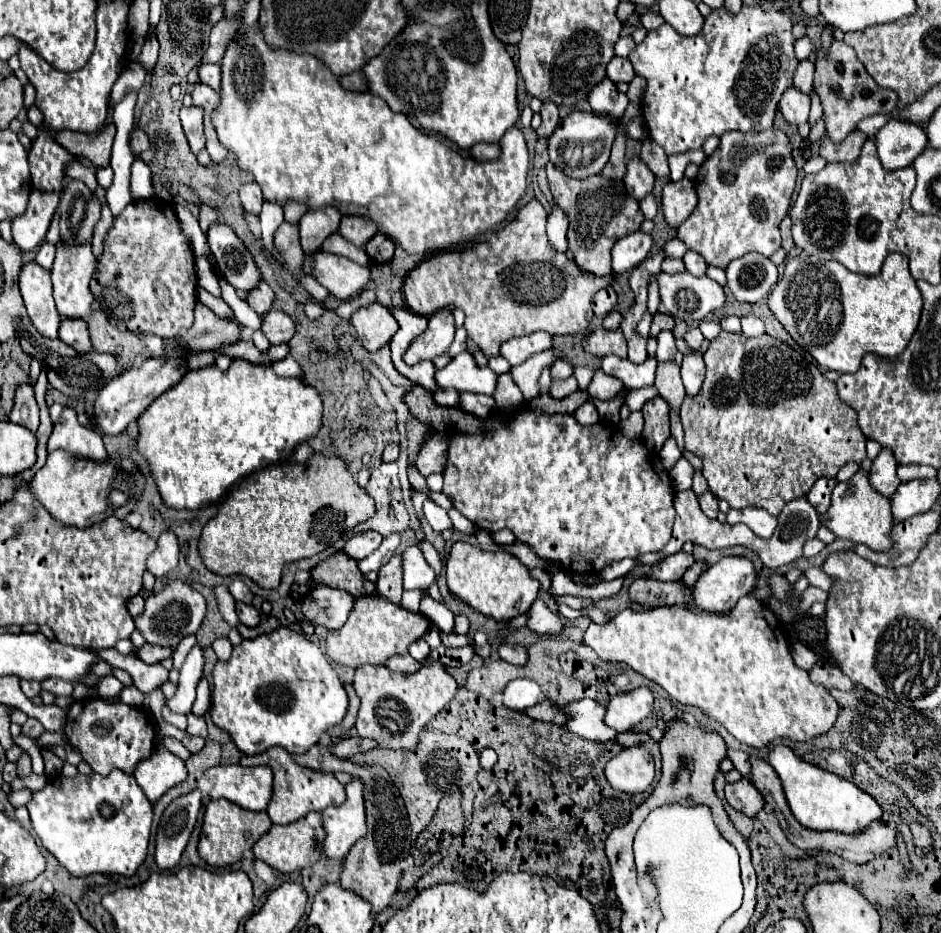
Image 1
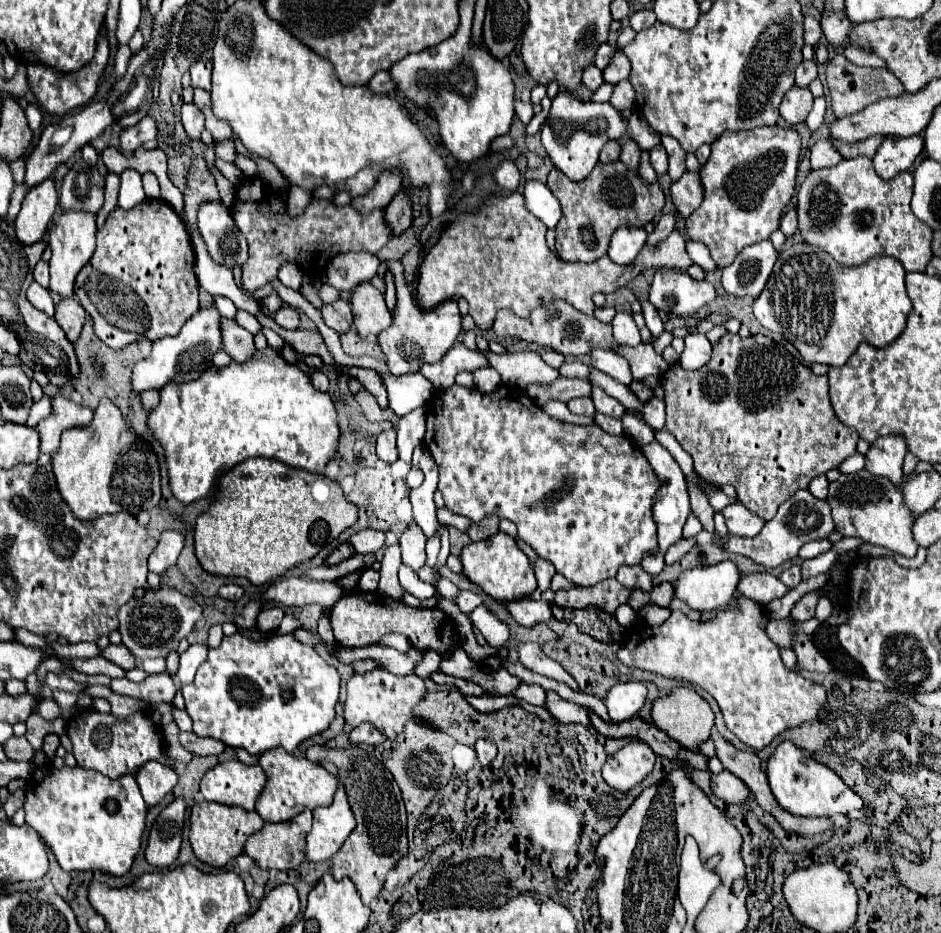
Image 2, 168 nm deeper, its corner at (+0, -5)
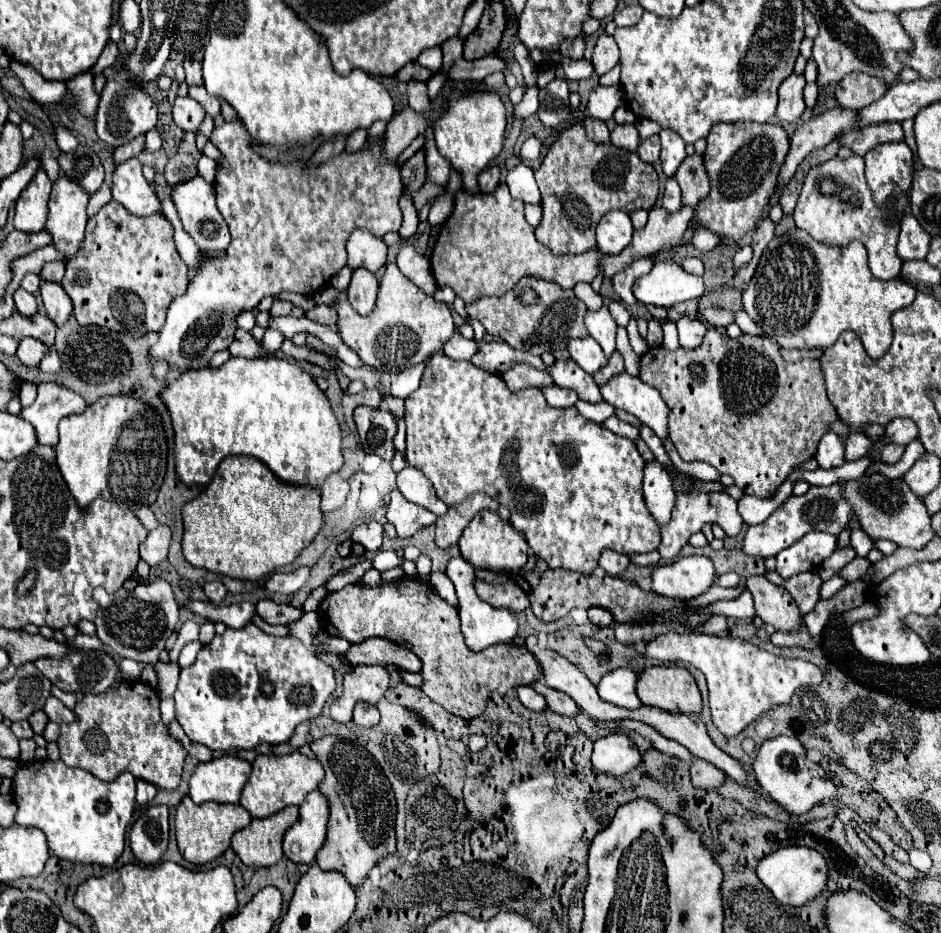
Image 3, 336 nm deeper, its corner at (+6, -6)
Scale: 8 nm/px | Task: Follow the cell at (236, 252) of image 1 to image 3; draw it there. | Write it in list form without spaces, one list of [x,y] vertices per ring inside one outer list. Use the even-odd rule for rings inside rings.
[[[196,175],[194,179],[174,187],[170,195],[172,195],[172,199],[178,207],[178,215],[182,219],[184,231],[196,241],[196,245],[200,249],[214,249],[214,251],[228,249],[230,233],[228,233],[228,225],[226,225],[224,217],[220,215],[220,211],[216,207],[216,197],[214,197],[214,187],[212,185],[208,185],[200,175]]]

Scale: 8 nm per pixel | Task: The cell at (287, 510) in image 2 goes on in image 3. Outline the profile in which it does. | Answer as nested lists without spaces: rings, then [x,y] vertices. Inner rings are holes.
[[[246,455],[226,457],[220,463],[214,479],[200,493],[200,497],[182,507],[184,557],[190,565],[208,569],[212,573],[222,573],[242,581],[260,581],[262,577],[274,573],[276,569],[290,565],[300,555],[300,551],[306,545],[310,545],[324,529],[320,499],[322,495],[318,489],[308,485],[284,483],[264,463],[254,461],[252,457]]]

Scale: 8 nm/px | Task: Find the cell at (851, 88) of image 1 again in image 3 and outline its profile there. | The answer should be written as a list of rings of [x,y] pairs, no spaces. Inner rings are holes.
[[[854,71],[840,81],[840,87],[834,89],[834,95],[840,107],[862,109],[862,107],[872,105],[880,97],[884,97],[886,91],[888,91],[888,85],[882,79],[872,77],[868,73]]]

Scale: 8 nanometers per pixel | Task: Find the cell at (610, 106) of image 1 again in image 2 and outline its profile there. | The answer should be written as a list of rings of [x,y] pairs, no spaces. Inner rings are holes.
[[[586,66],[586,70],[582,72],[582,84],[588,86],[590,90],[596,90],[602,82],[602,72],[596,66]]]

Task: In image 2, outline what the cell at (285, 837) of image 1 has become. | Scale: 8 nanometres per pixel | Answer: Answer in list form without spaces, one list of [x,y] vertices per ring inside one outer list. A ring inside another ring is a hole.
[[[304,810],[296,818],[288,822],[278,822],[278,824],[264,824],[262,830],[252,834],[246,844],[244,852],[264,870],[296,870],[304,862],[304,844],[306,844],[306,834],[310,832],[312,826],[312,812]]]

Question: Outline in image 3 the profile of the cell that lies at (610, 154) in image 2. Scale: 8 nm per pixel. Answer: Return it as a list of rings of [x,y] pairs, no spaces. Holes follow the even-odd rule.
[[[590,119],[590,123],[588,125],[584,125],[584,129],[586,129],[586,137],[592,141],[596,141],[596,143],[608,143],[610,141],[610,131],[608,131],[608,127],[604,125],[604,123],[600,123],[600,121],[594,121],[594,119]]]

